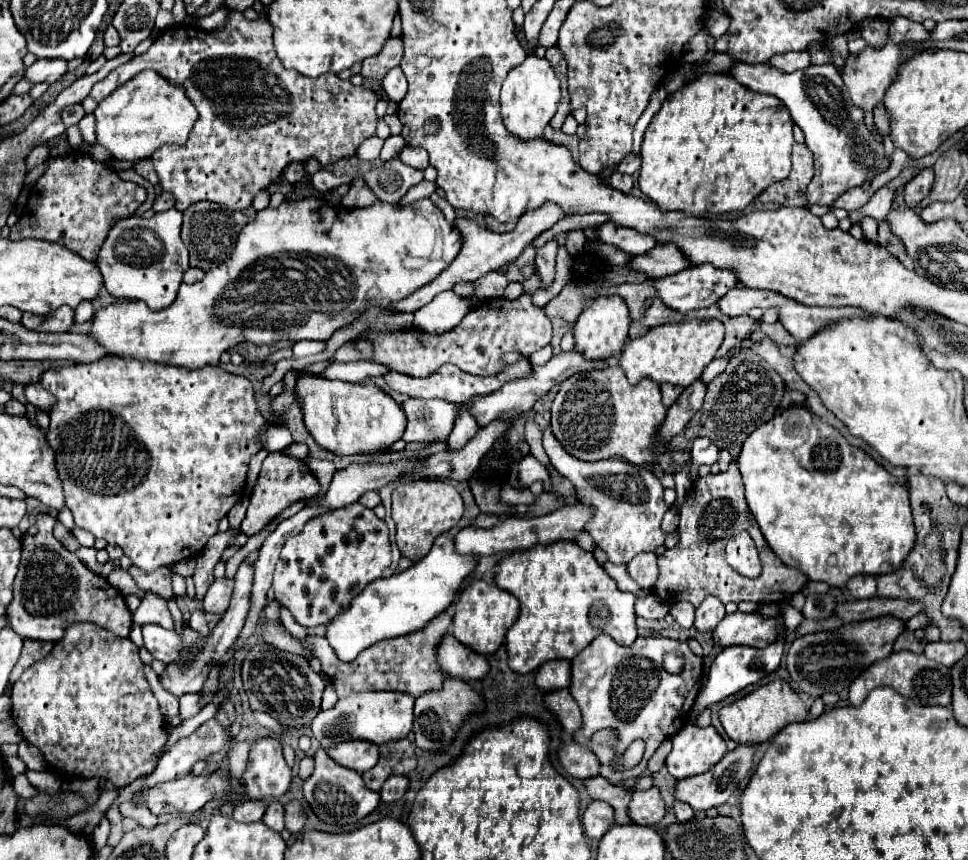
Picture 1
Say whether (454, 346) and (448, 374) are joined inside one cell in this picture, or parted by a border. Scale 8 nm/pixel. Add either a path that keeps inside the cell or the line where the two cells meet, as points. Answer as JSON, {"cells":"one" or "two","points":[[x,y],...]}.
{"cells":"two","points":[[394,370],[411,375],[411,377],[427,378],[443,365],[453,364],[465,373],[486,377],[498,375],[505,368],[506,364]]}

